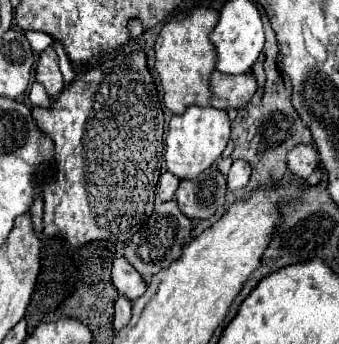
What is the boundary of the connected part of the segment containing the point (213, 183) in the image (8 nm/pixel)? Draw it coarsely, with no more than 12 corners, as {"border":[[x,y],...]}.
{"border":[[210,167],[180,181],[174,199],[186,217],[210,219],[224,205],[226,177]]}

